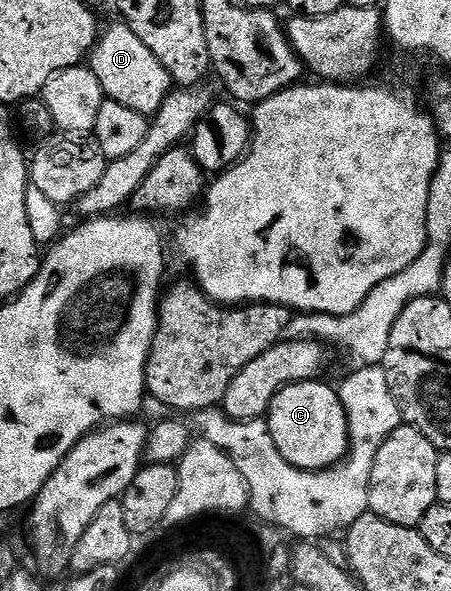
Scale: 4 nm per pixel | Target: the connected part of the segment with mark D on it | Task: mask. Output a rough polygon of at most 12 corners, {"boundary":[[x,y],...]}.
{"boundary":[[123,23],[99,34],[90,68],[107,100],[156,114],[174,88]]}

